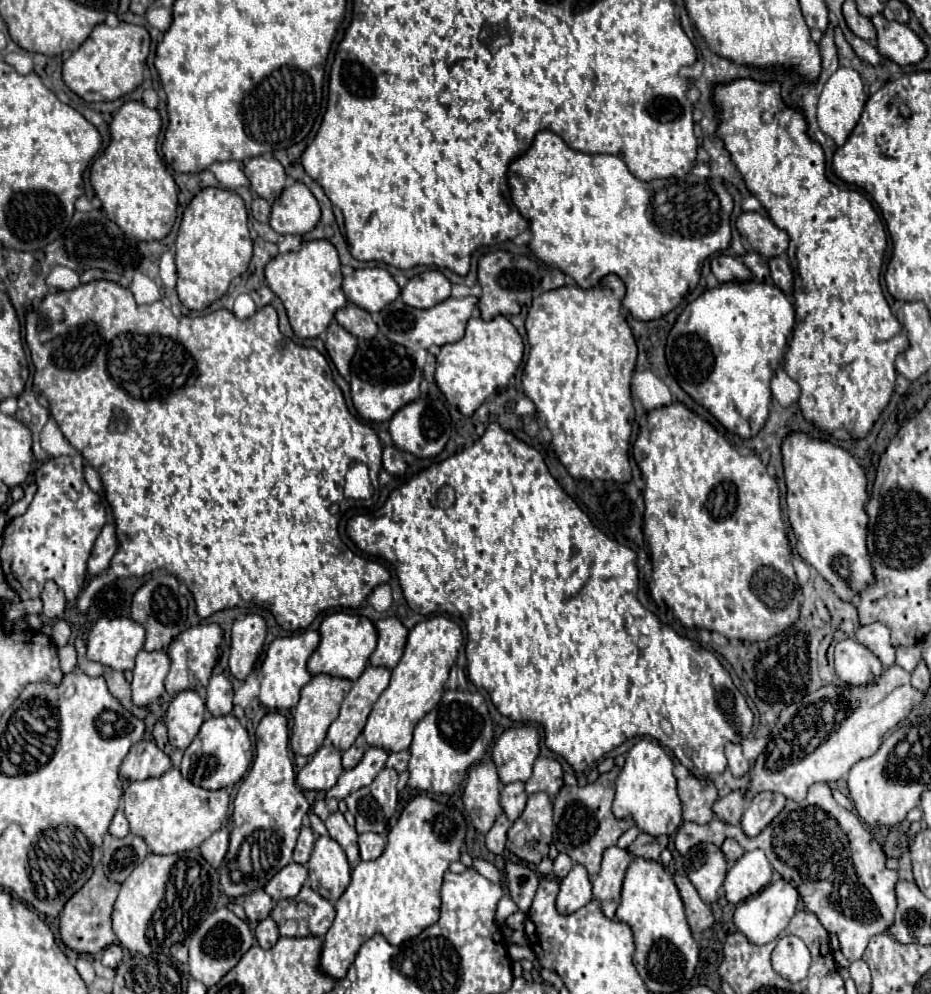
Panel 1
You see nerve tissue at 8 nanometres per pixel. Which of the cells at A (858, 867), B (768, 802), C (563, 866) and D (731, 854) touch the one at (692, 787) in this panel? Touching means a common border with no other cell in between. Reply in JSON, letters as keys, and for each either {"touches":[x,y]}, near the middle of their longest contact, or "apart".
{"A":{"touches":[696,822]},"B":"apart","C":"apart","D":"apart"}

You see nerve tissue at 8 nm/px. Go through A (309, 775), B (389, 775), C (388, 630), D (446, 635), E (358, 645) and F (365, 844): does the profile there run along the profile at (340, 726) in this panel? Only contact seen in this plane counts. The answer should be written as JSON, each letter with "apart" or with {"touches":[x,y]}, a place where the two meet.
{"A":{"touches":[333,746]},"B":"apart","C":{"touches":[380,666]},"D":{"touches":[376,701]},"E":{"touches":[360,675]},"F":"apart"}

